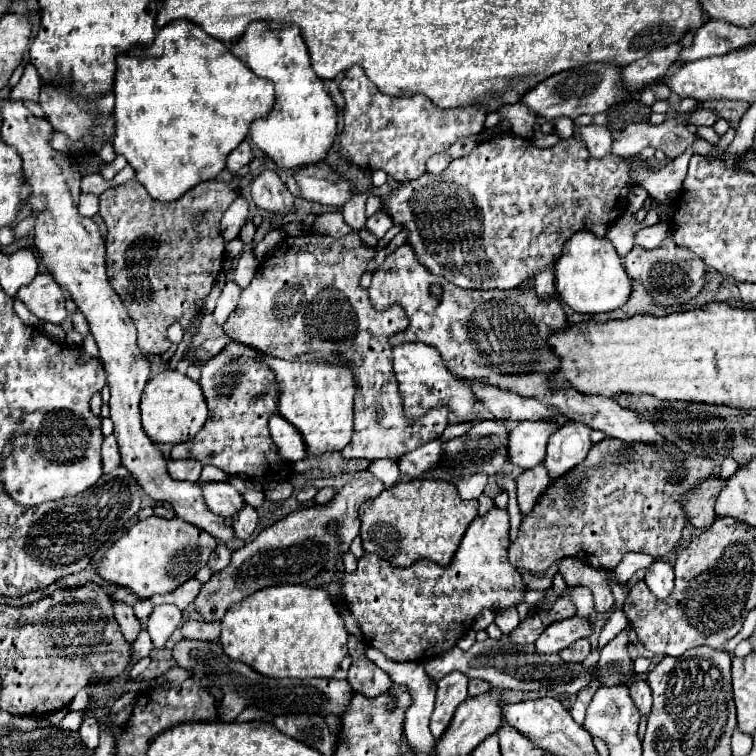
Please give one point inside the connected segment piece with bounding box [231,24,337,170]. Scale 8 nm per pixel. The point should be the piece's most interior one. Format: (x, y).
(300, 131)

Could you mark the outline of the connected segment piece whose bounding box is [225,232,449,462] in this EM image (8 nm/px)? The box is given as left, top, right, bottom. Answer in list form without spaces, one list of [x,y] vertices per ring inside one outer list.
[[[351,232],[343,238],[331,236],[297,236],[287,238],[273,256],[261,262],[255,272],[255,278],[247,288],[243,288],[239,298],[239,310],[233,312],[225,324],[225,332],[251,348],[259,348],[267,356],[283,358],[289,362],[319,362],[339,356],[353,372],[357,392],[355,392],[355,432],[351,442],[343,448],[341,456],[367,458],[367,460],[399,460],[403,454],[439,438],[447,426],[447,408],[437,408],[437,412],[427,412],[421,418],[407,418],[403,412],[403,400],[399,392],[393,368],[391,368],[391,346],[387,338],[409,326],[409,320],[401,306],[391,306],[385,312],[373,310],[369,304],[367,290],[361,288],[359,280],[367,270],[369,260],[375,256],[375,248],[361,244],[359,234]]]

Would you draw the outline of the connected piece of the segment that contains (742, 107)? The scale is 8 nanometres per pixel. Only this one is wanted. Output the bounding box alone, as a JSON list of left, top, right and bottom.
[703,100,749,128]

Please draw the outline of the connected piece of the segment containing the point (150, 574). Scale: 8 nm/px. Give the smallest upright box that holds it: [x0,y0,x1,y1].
[97,516,217,598]

